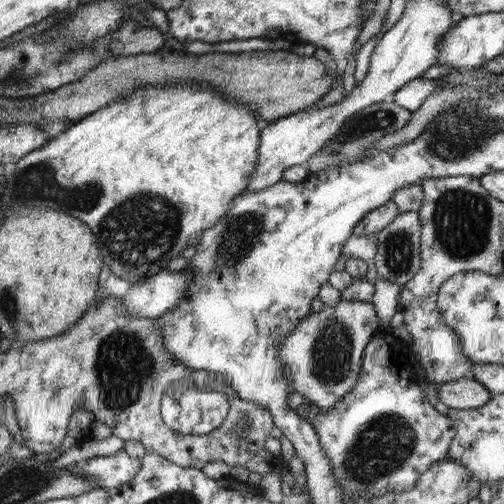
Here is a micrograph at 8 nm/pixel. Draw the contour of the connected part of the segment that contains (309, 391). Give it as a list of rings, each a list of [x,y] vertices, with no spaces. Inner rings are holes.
[[[343,299],[304,317],[279,344],[278,358],[288,386],[302,394],[306,402],[316,404],[319,412],[330,410],[356,385],[365,346],[381,329],[378,320],[372,302]]]

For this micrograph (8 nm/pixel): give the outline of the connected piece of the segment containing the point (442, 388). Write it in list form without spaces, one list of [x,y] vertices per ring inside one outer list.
[[[470,376],[443,384],[432,384],[438,392],[438,400],[450,409],[470,410],[484,406],[492,393]]]

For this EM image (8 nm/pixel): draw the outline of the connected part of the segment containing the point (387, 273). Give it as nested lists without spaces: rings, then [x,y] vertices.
[[[416,211],[399,212],[382,232],[378,232],[376,256],[374,256],[374,268],[380,279],[396,282],[402,286],[408,280],[417,275],[420,270],[420,234],[422,225],[419,214]]]

